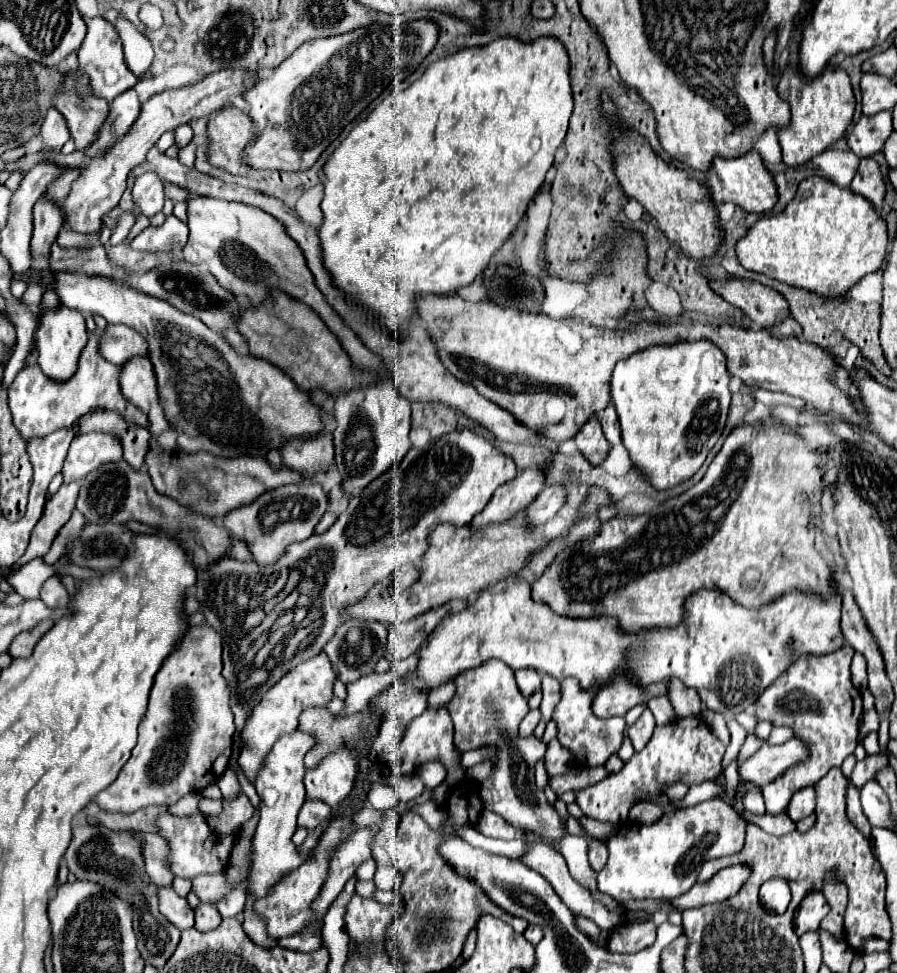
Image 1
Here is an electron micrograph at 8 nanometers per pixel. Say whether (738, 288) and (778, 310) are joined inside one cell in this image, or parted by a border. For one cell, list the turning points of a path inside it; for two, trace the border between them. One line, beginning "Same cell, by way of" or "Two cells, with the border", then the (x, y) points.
Same cell, by way of (758, 295)

